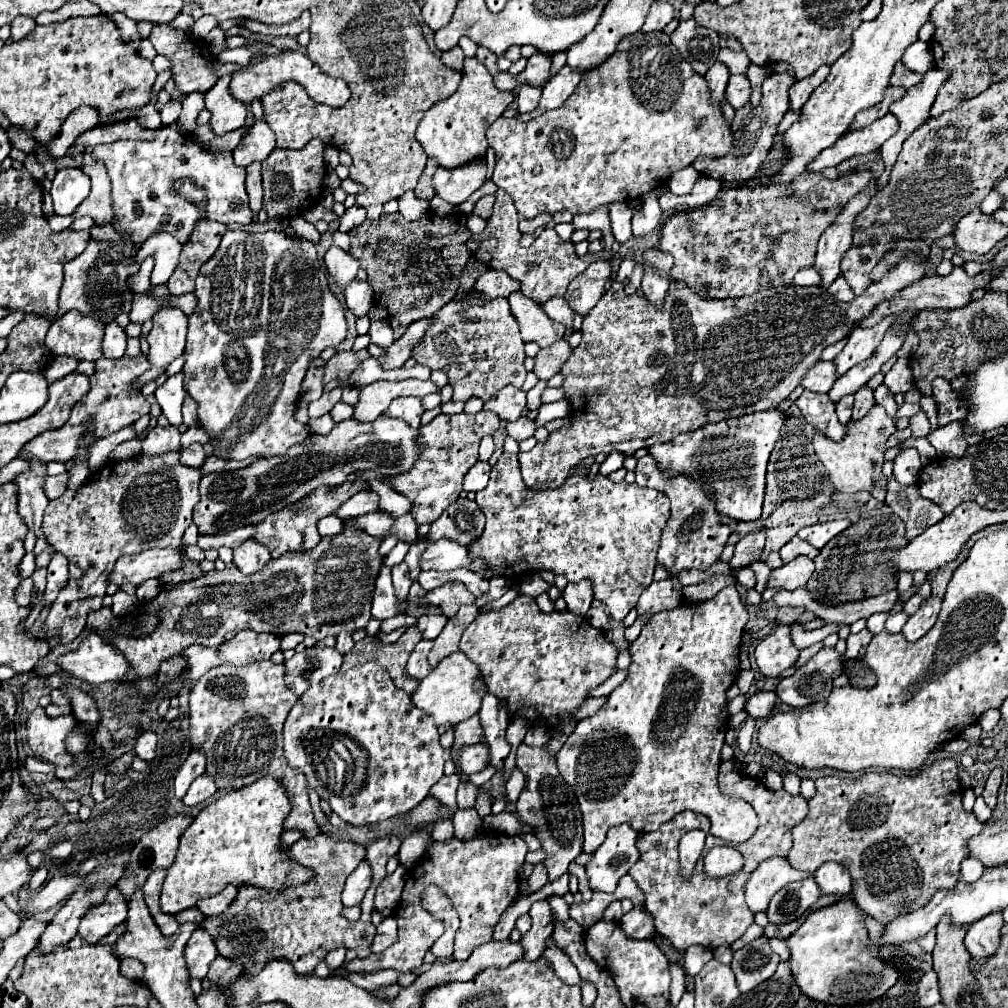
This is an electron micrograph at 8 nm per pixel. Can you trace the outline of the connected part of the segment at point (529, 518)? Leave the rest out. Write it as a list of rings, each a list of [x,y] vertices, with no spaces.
[[[503,452],[497,466],[491,468],[487,488],[477,492],[475,502],[483,510],[487,524],[481,538],[469,546],[469,552],[473,558],[481,556],[489,562],[491,576],[515,578],[545,568],[555,574],[565,574],[569,582],[591,580],[595,598],[605,604],[609,616],[613,620],[623,620],[653,582],[659,536],[669,518],[669,498],[659,490],[627,482],[615,484],[605,476],[585,480],[585,472],[587,468],[579,468],[575,474],[567,476],[565,484],[557,490],[529,490],[521,478],[517,454]]]

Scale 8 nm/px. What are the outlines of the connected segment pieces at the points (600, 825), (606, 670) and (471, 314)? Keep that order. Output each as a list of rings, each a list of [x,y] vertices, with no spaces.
[[[727,586],[711,600],[681,604],[675,610],[655,614],[643,626],[639,638],[631,642],[629,652],[633,660],[627,668],[627,680],[609,694],[609,700],[597,714],[575,726],[575,732],[557,754],[557,768],[573,788],[583,812],[585,852],[595,852],[611,826],[627,822],[637,832],[653,832],[683,810],[709,816],[715,836],[731,844],[745,842],[755,832],[757,816],[753,808],[741,798],[723,796],[717,786],[719,754],[729,728],[727,690],[737,680],[739,646],[747,618],[749,614],[737,588]]]
[[[519,594],[501,610],[479,614],[463,632],[459,649],[483,670],[489,692],[509,706],[511,718],[525,718],[531,726],[547,726],[547,730],[577,722],[575,712],[589,698],[591,690],[615,674],[619,656],[617,646],[605,638],[605,632],[593,628],[585,616],[573,614],[567,608],[545,614],[539,610],[535,598],[525,594]]]
[[[469,292],[469,294],[465,294],[465,298],[451,300],[437,314],[433,314],[431,324],[425,330],[423,338],[417,342],[417,346],[413,346],[411,358],[415,358],[417,364],[423,364],[431,370],[443,370],[449,378],[449,384],[453,386],[453,400],[465,402],[467,398],[477,396],[483,402],[487,402],[503,386],[509,386],[509,384],[515,388],[523,386],[525,376],[527,376],[527,372],[523,368],[523,360],[525,360],[523,346],[525,344],[519,336],[517,320],[513,318],[513,314],[509,310],[507,300],[493,298],[493,300],[485,302],[485,298],[477,298],[477,294]]]

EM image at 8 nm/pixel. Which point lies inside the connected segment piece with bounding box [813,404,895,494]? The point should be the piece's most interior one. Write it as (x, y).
(853, 464)

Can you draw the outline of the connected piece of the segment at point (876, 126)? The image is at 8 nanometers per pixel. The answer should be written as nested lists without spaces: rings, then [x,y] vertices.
[[[887,114],[879,120],[875,120],[873,124],[861,128],[861,130],[849,130],[847,134],[843,134],[843,138],[831,146],[829,150],[825,150],[821,156],[817,156],[811,164],[809,170],[821,172],[827,166],[837,166],[839,162],[857,156],[857,154],[869,154],[875,152],[883,146],[883,142],[893,136],[893,132],[897,132],[897,118],[893,114]]]

